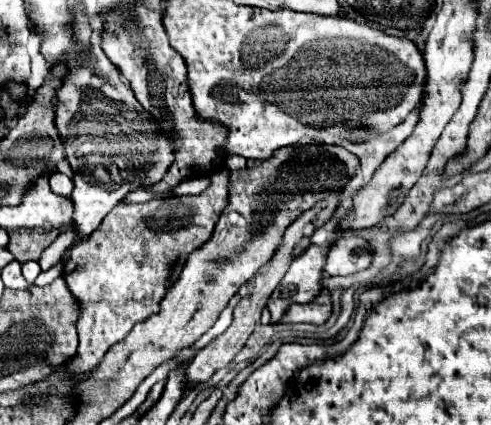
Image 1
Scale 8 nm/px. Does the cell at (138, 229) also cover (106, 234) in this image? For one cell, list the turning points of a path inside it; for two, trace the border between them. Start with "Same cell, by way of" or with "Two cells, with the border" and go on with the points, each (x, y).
Same cell, by way of (122, 233)

